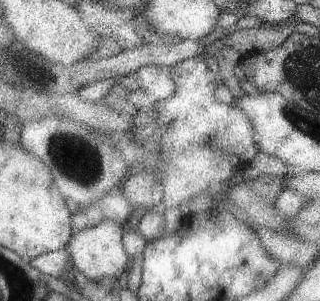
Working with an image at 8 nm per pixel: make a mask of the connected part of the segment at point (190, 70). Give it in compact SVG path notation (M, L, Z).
M205 54L184 59L170 67L169 74L173 80L173 94L162 100L152 100L155 123L162 129L156 160L151 163L160 173L162 183L161 207L178 207L191 197L207 193L225 195L229 190L228 179L234 171L243 167L258 151L255 143L254 129L245 112L233 104L225 104L215 99L213 93L218 86L221 74L213 73L207 68Z

